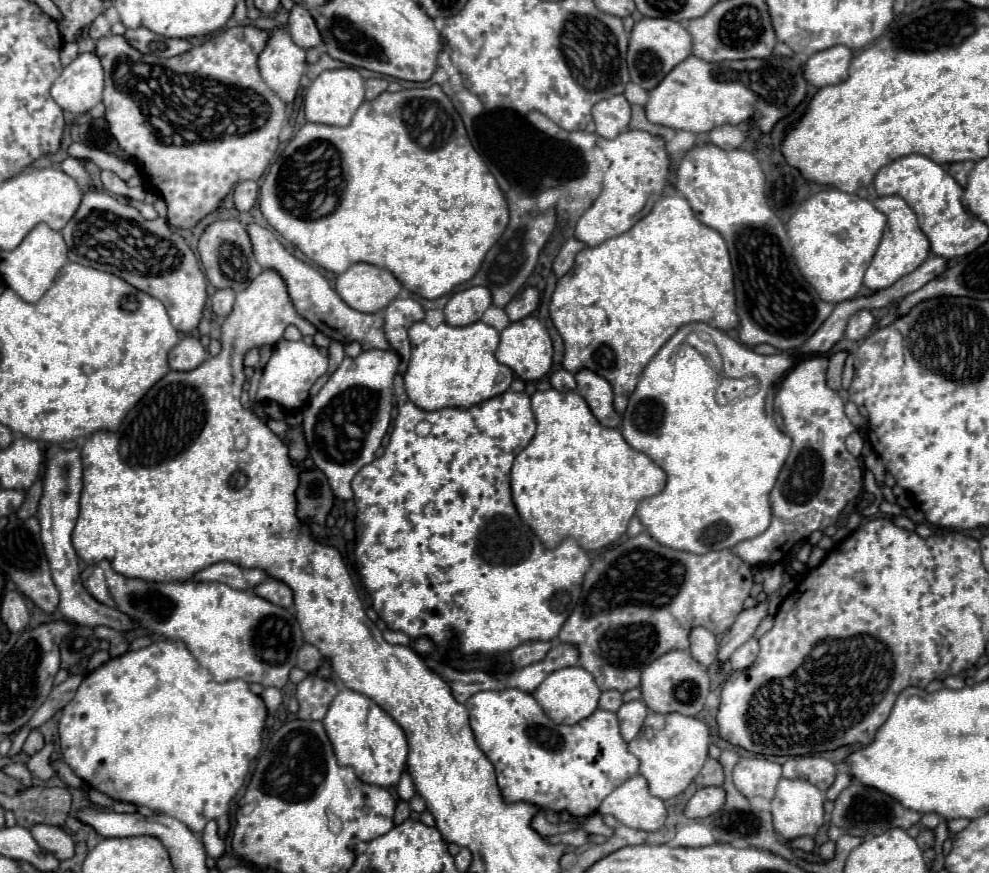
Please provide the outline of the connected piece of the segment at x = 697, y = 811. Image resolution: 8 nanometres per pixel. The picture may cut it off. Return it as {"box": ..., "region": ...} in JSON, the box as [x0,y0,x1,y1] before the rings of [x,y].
{"box":[685,787,725,819],"region":[[[701,787],[687,803],[685,815],[689,819],[701,819],[713,815],[725,803],[725,789],[723,787]]]}

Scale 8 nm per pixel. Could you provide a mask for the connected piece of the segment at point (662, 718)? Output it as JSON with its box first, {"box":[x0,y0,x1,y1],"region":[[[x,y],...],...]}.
{"box":[627,659,771,799],"region":[[[717,659],[713,665],[705,667],[707,675],[709,675],[709,693],[705,697],[703,709],[695,717],[681,715],[681,713],[659,715],[659,713],[653,713],[653,711],[647,709],[647,719],[645,719],[645,725],[641,727],[641,733],[633,741],[627,741],[629,753],[639,757],[639,771],[637,771],[637,775],[643,775],[647,779],[649,791],[655,797],[671,799],[671,797],[677,797],[679,793],[683,793],[691,785],[691,781],[699,775],[703,763],[707,763],[709,757],[719,761],[723,751],[735,751],[739,755],[739,761],[743,757],[757,757],[757,759],[771,761],[766,756],[751,753],[731,745],[718,736],[716,715],[720,704],[722,683],[730,671],[728,669],[731,669],[728,666],[731,666],[729,660],[721,664]]]}

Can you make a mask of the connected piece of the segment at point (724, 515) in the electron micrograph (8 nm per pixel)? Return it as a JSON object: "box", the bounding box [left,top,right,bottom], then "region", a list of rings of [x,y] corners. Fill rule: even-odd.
{"box":[621,323,795,553],"region":[[[687,323],[679,327],[679,331],[647,363],[635,391],[629,397],[627,415],[623,413],[621,433],[633,449],[647,453],[667,473],[667,487],[659,495],[643,499],[637,505],[637,517],[645,525],[645,531],[657,543],[689,553],[707,553],[731,549],[739,541],[753,539],[769,527],[769,491],[773,489],[791,449],[789,435],[781,433],[773,419],[773,397],[777,385],[781,383],[783,375],[793,367],[793,363],[795,353],[759,355],[747,345],[731,339],[727,333],[707,323]],[[691,331],[705,331],[711,335],[723,357],[723,373],[711,369],[705,363],[705,357],[685,343],[685,337]],[[721,375],[729,379],[753,375],[759,381],[759,389],[755,395],[745,397],[739,403],[719,405],[715,401],[715,391],[721,383]]]}

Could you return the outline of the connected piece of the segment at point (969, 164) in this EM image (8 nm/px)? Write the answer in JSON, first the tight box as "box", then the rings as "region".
{"box":[949,161,973,187],"region":[[[963,161],[963,163],[951,163],[949,165],[949,175],[961,185],[961,187],[965,187],[967,185],[967,175],[969,175],[969,171],[973,169],[973,161]]]}

